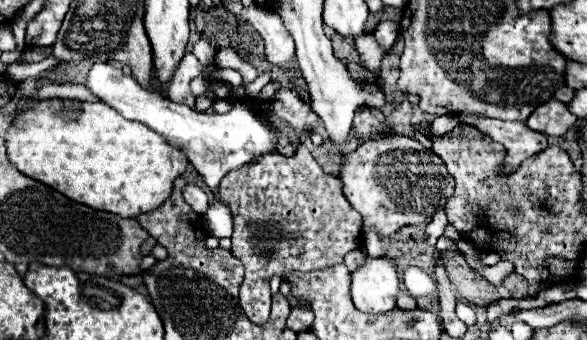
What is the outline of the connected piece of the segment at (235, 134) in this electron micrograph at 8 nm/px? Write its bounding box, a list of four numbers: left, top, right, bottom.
[84,62,278,190]

